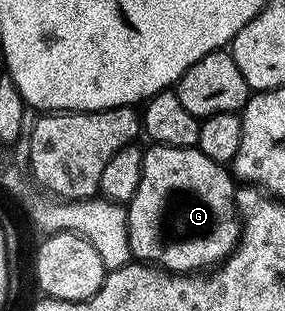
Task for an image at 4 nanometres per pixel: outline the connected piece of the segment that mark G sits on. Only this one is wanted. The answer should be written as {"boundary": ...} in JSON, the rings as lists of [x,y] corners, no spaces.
{"boundary":[[[152,145],[149,148],[144,151],[138,193],[134,193],[126,207],[132,259],[173,273],[204,273],[223,264],[236,250],[242,230],[242,220],[236,209],[237,184],[229,168],[210,161],[210,157],[206,157],[197,146]]]}

